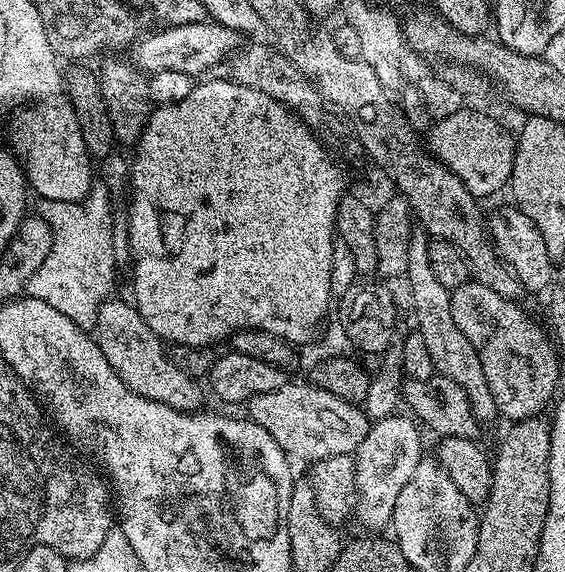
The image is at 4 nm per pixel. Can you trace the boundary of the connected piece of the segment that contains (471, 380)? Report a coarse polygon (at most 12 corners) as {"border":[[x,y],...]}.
{"border":[[409,235],[416,334],[434,372],[467,393],[482,420],[497,406],[479,353],[451,317],[451,293],[431,269],[430,236]]}

